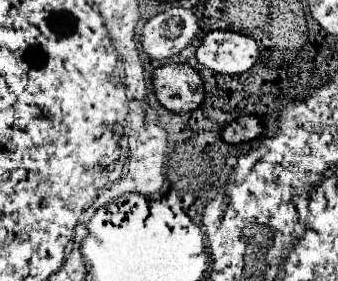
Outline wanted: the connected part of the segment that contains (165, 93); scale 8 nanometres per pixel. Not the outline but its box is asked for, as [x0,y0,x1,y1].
[153,64,203,112]

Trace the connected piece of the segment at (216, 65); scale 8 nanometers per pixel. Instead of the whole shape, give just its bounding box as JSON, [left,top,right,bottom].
[195,30,259,74]

